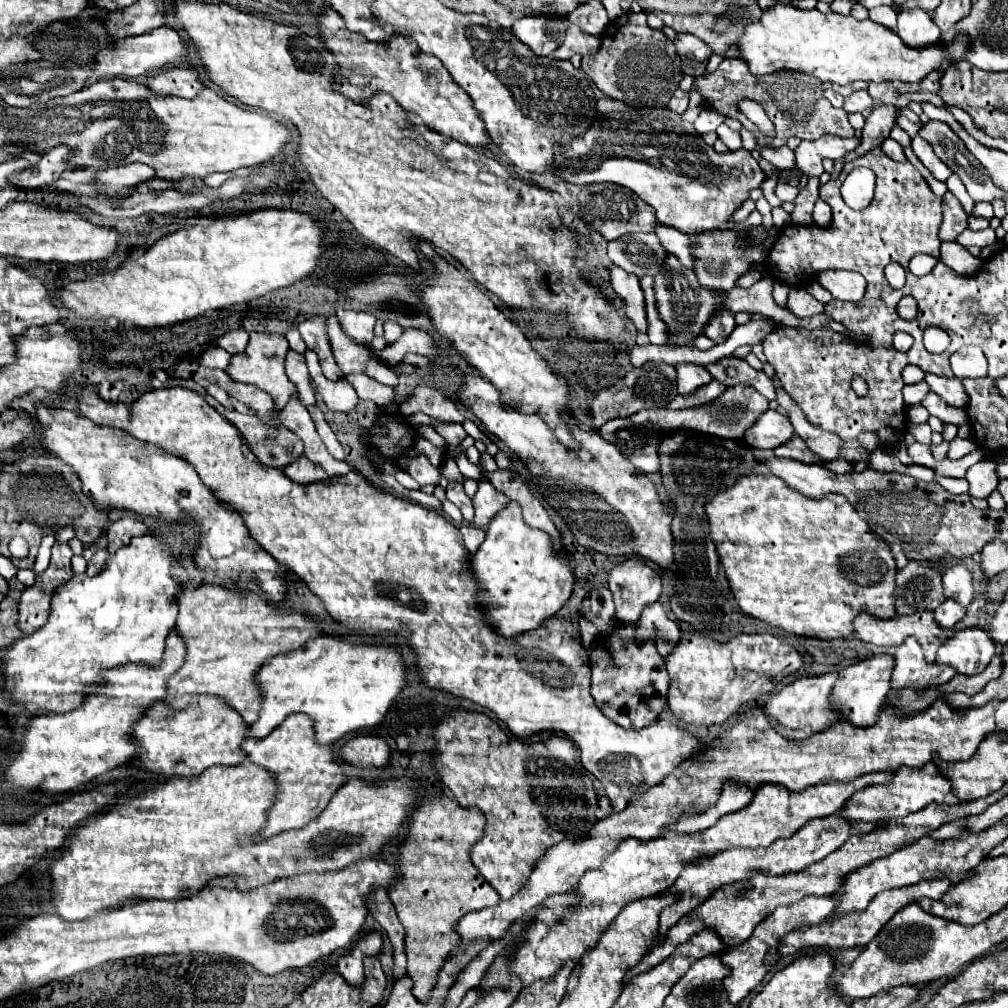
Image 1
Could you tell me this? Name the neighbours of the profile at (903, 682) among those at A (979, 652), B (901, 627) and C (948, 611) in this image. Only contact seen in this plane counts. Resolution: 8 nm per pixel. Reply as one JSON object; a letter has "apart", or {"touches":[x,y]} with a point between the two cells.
{"A":{"touches":[946,665]},"B":{"touches":[920,648]},"C":"apart"}

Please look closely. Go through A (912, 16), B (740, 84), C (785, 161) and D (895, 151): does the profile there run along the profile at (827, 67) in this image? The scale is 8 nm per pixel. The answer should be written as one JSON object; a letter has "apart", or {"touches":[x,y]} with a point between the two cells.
{"A":{"touches":[913,46]},"B":{"touches":[778,71]},"C":"apart","D":"apart"}

